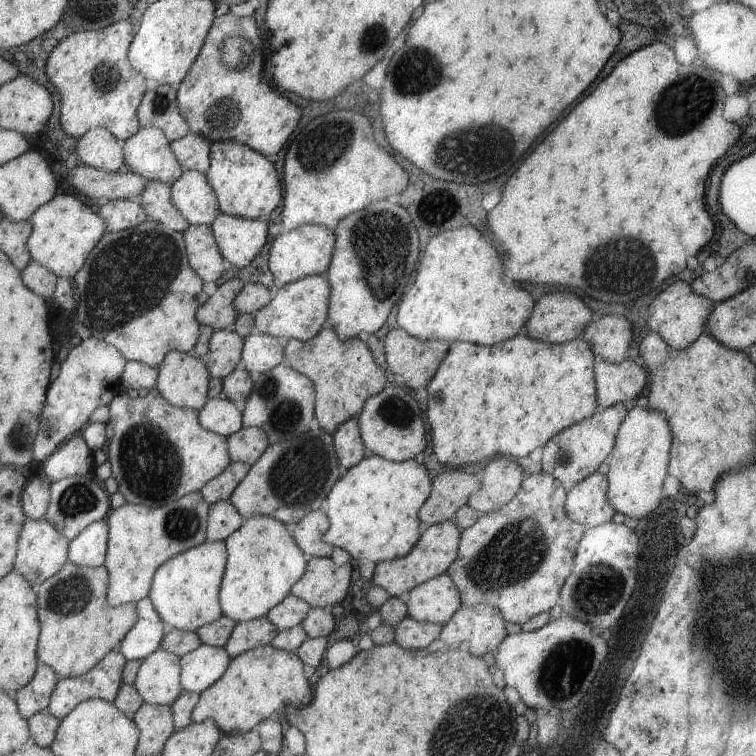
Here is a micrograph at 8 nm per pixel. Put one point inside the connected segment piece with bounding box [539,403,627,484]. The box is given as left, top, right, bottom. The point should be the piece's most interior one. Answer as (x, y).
(572, 454)

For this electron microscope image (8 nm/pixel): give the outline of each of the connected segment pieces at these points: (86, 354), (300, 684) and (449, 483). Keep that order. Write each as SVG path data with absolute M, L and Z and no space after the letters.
M91 336L81 340L67 351L65 359L60 362L57 377L49 384L45 393L45 402L38 418L39 424L35 440L32 444L32 458L45 460L53 451L72 435L79 434L81 428L88 422L89 415L99 405L108 405L115 395L123 392L120 376L126 363L123 355L110 344Z
M270 644L234 656L225 672L200 694L190 712L192 722L212 718L222 733L238 735L255 729L258 722L281 712L284 705L303 706L311 702L303 665L294 651L279 650Z
M449 468L430 483L431 494L418 510L418 519L430 525L453 520L455 511L481 490L480 480L465 468Z

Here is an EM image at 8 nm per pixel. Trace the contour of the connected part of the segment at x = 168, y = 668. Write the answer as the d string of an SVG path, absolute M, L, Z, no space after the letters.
M155 649L141 661L133 686L143 703L169 707L182 691L179 658L170 652Z

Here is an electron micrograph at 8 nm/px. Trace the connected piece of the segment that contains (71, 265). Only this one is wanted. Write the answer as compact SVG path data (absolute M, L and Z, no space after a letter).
M55 193L53 198L33 211L28 222L32 229L26 245L31 261L44 266L58 278L70 281L101 235L107 232L105 221L98 213L90 210L89 206L85 206L73 194Z

